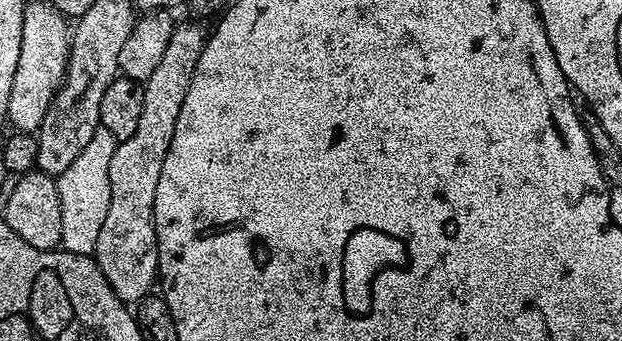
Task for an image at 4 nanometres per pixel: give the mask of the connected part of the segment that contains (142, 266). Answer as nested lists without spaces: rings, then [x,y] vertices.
[[[179,23],[174,28],[164,48],[164,56],[142,88],[140,123],[132,138],[115,147],[112,166],[108,166],[112,202],[108,202],[108,215],[104,217],[104,226],[100,226],[93,259],[98,261],[108,286],[112,286],[115,294],[130,306],[151,295],[153,288],[150,287],[153,284],[155,287],[158,280],[158,239],[154,225],[156,182],[160,182],[160,166],[164,166],[176,122],[180,120],[180,106],[187,96],[190,79],[207,39],[207,33],[202,33],[198,24]]]

